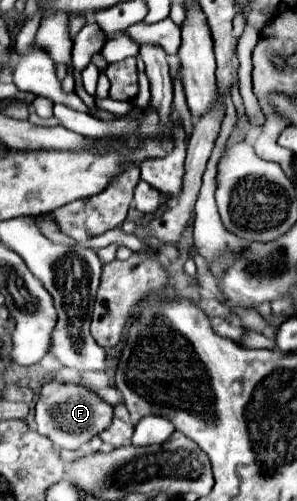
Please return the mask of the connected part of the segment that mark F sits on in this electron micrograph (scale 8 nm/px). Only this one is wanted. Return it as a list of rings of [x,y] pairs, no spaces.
[[[45,383],[35,405],[35,423],[37,433],[49,437],[55,447],[79,449],[89,443],[95,435],[105,431],[113,421],[113,405],[105,403],[97,393],[87,389],[81,383]]]

